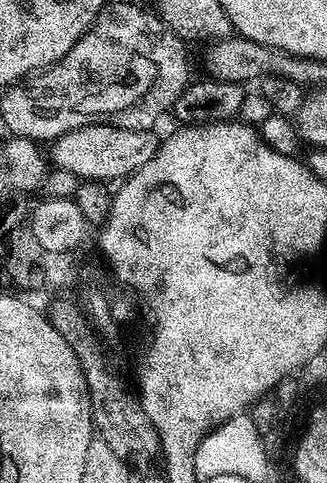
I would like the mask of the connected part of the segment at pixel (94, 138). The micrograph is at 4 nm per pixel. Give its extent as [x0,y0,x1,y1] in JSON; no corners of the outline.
[51,126,162,184]

